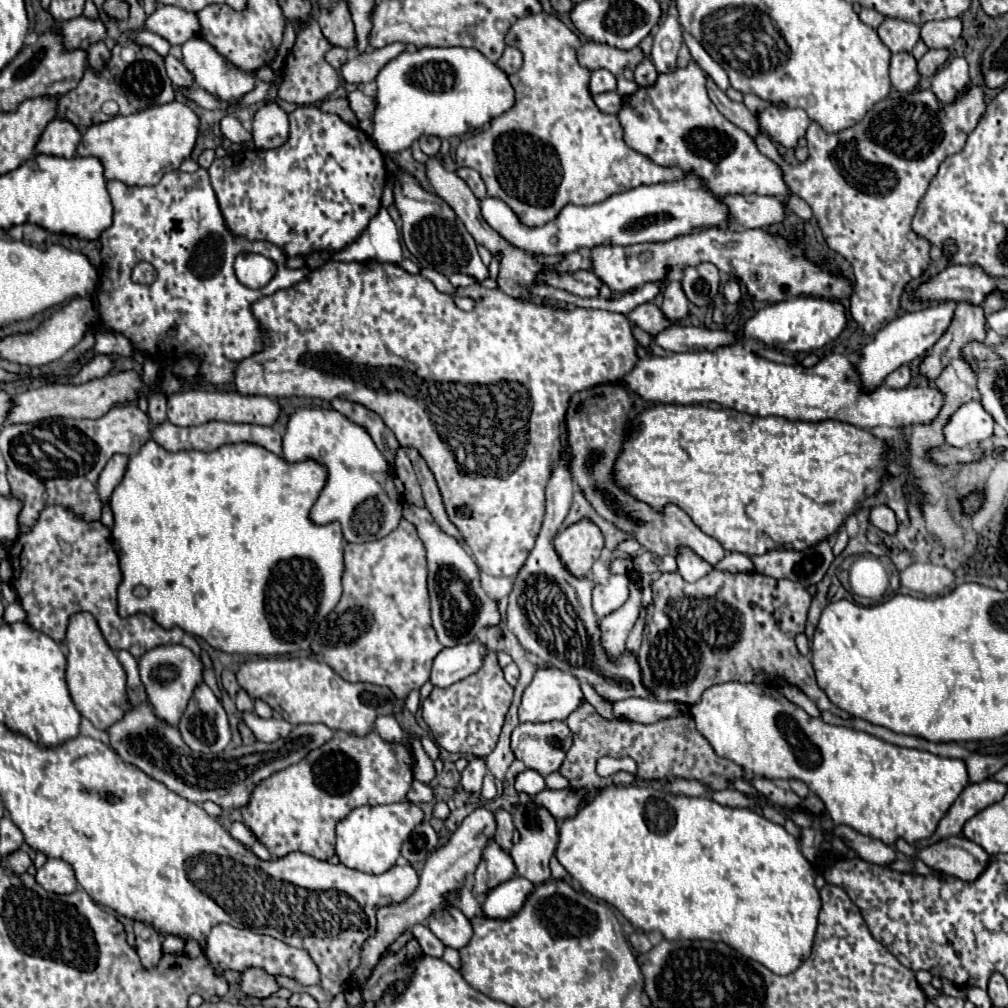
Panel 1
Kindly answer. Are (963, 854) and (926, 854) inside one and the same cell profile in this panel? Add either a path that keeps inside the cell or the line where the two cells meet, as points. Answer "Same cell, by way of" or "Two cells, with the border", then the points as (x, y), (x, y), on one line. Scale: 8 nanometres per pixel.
Same cell, by way of (945, 852)

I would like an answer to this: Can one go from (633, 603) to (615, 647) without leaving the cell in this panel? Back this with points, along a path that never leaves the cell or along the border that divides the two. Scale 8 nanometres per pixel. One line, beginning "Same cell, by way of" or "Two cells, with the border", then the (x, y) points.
Same cell, by way of (621, 625)

